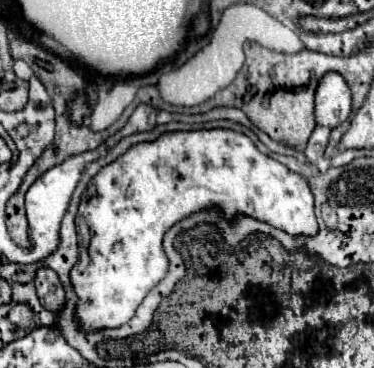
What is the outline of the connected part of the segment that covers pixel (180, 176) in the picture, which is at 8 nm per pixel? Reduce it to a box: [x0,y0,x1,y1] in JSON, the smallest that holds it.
[71,129,319,331]

